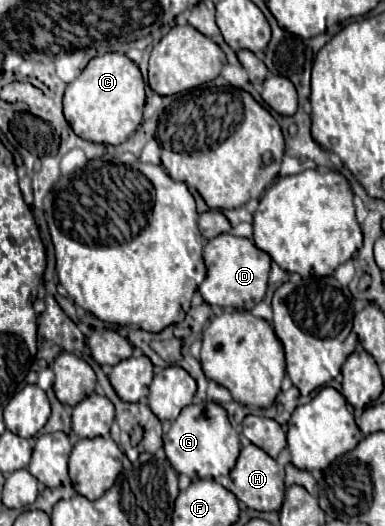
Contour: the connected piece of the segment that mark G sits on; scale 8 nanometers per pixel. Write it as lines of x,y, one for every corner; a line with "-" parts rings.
200,402
186,406
164,434
164,450
170,464
190,478
228,478
240,454
240,436
230,426
226,410
216,402

